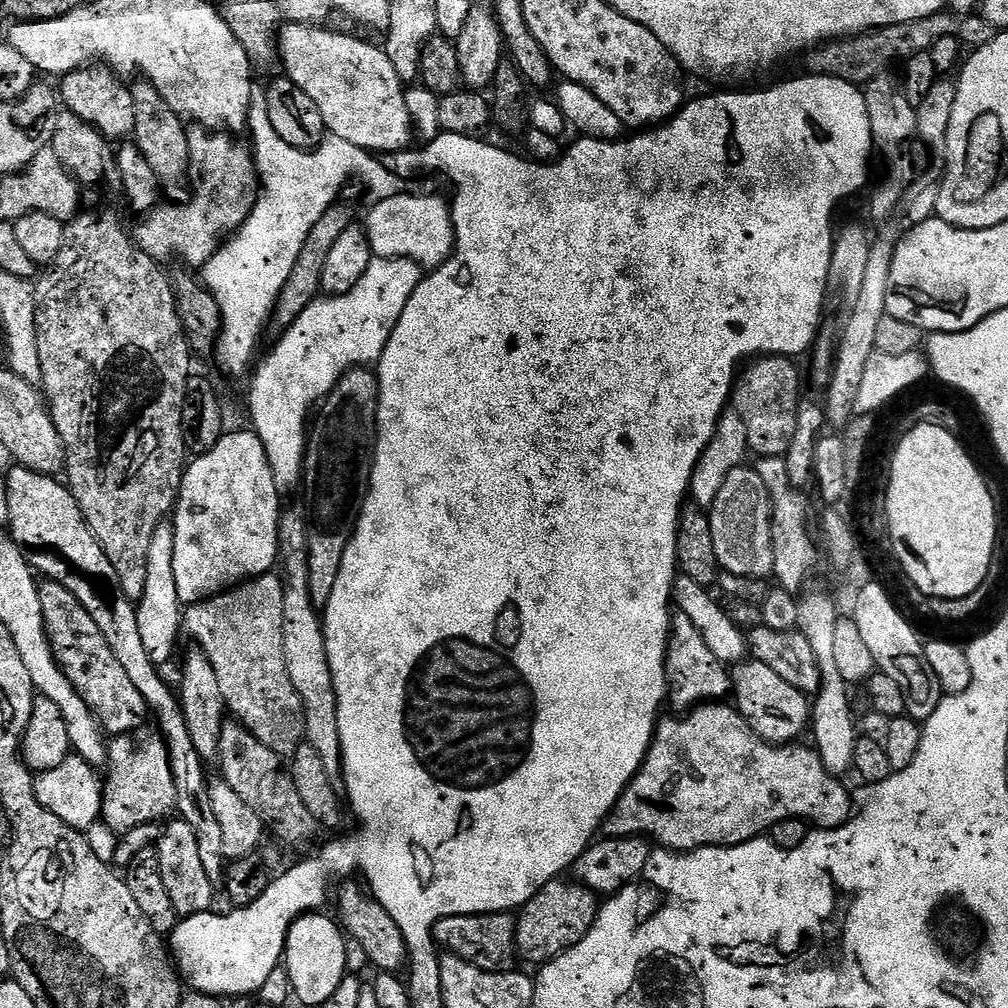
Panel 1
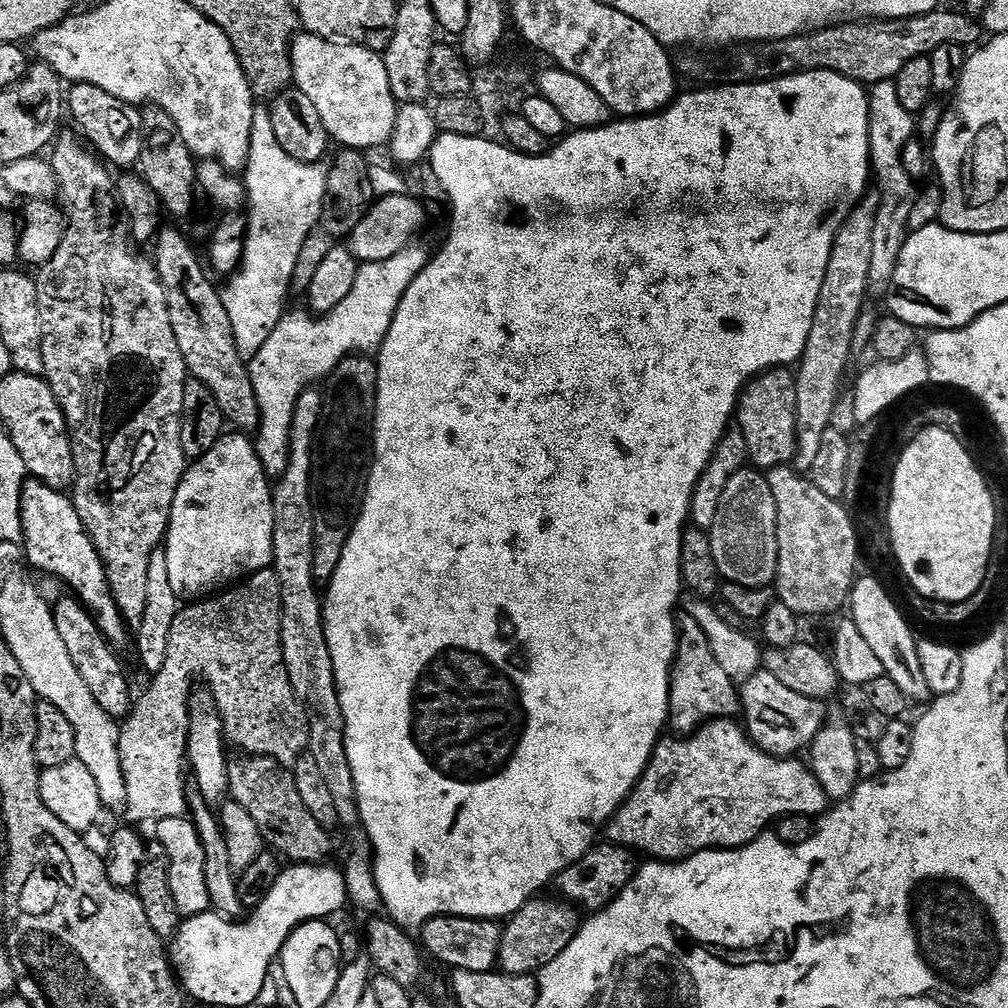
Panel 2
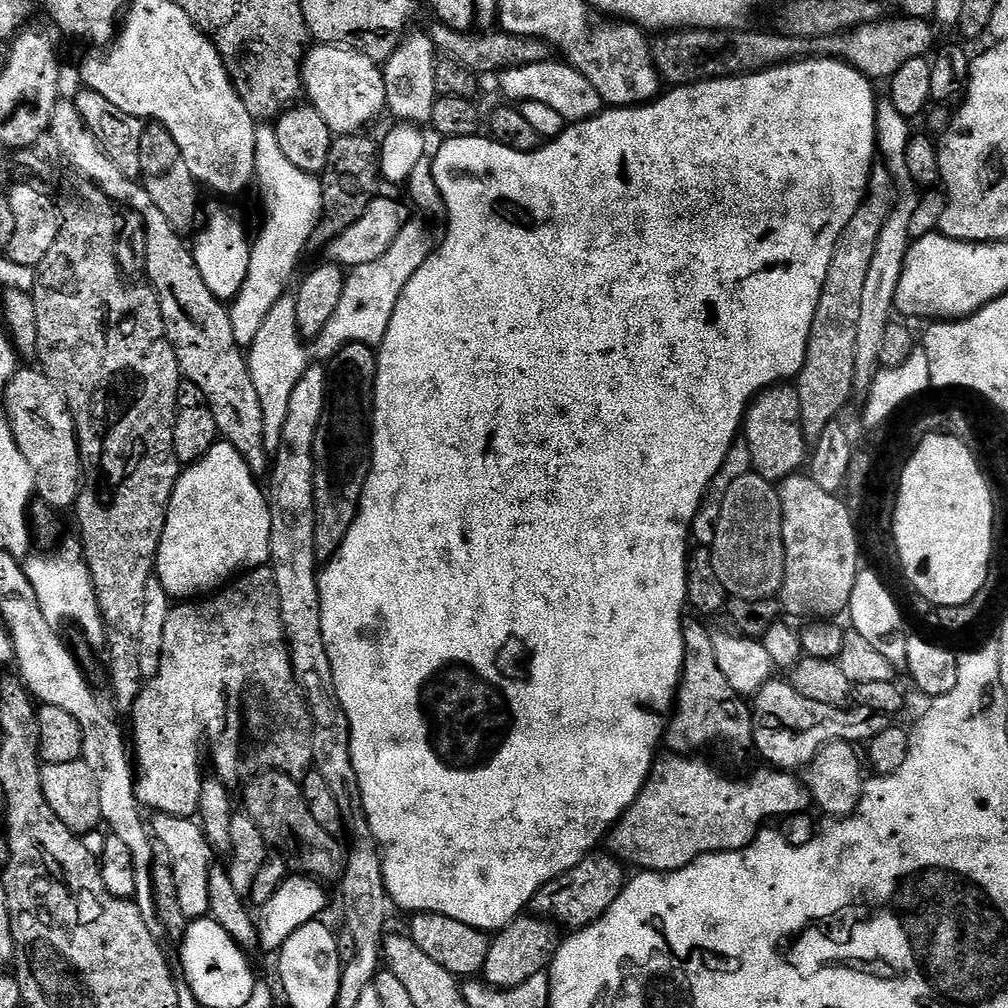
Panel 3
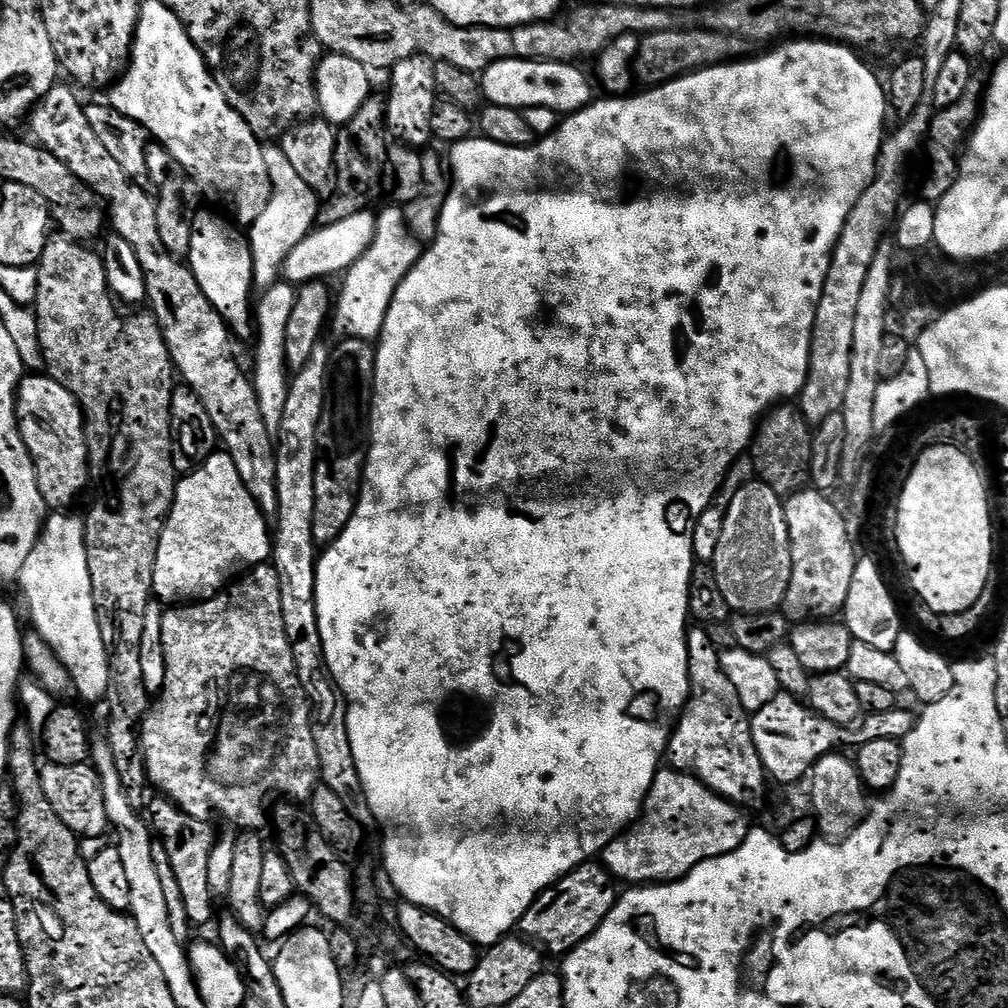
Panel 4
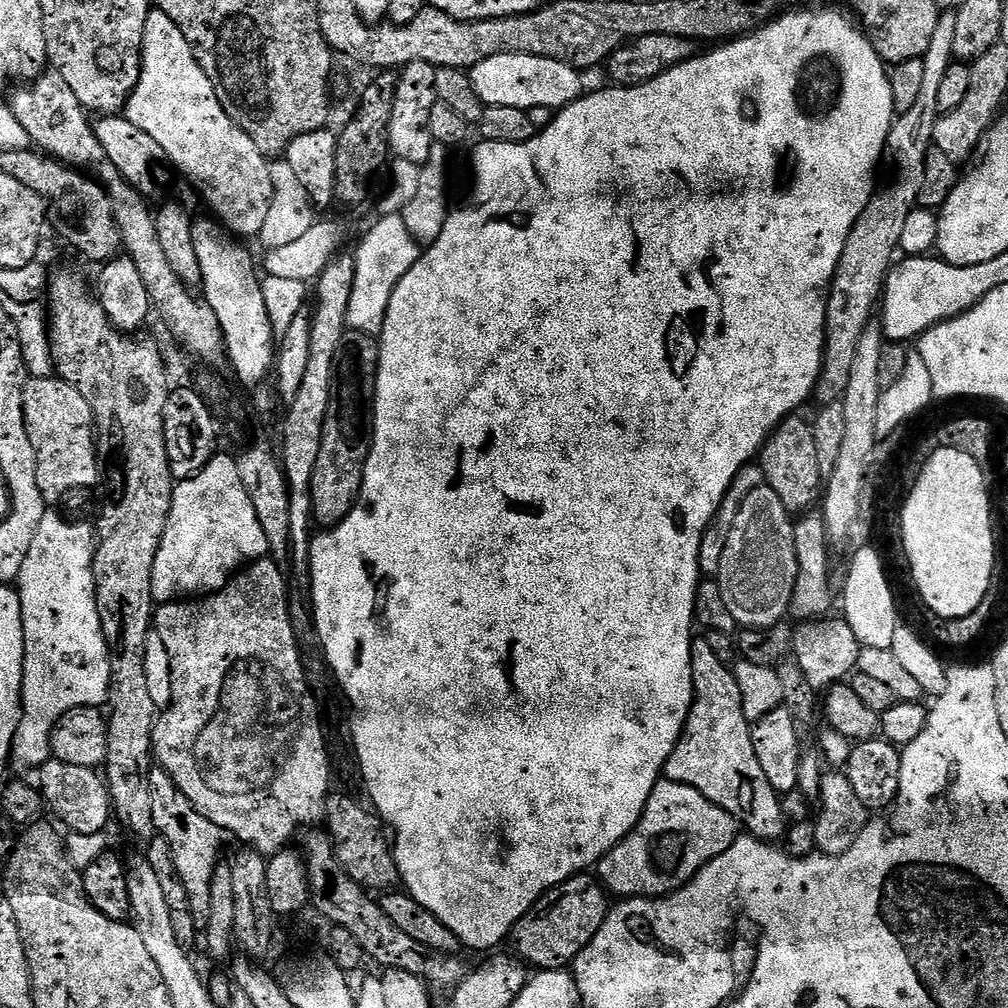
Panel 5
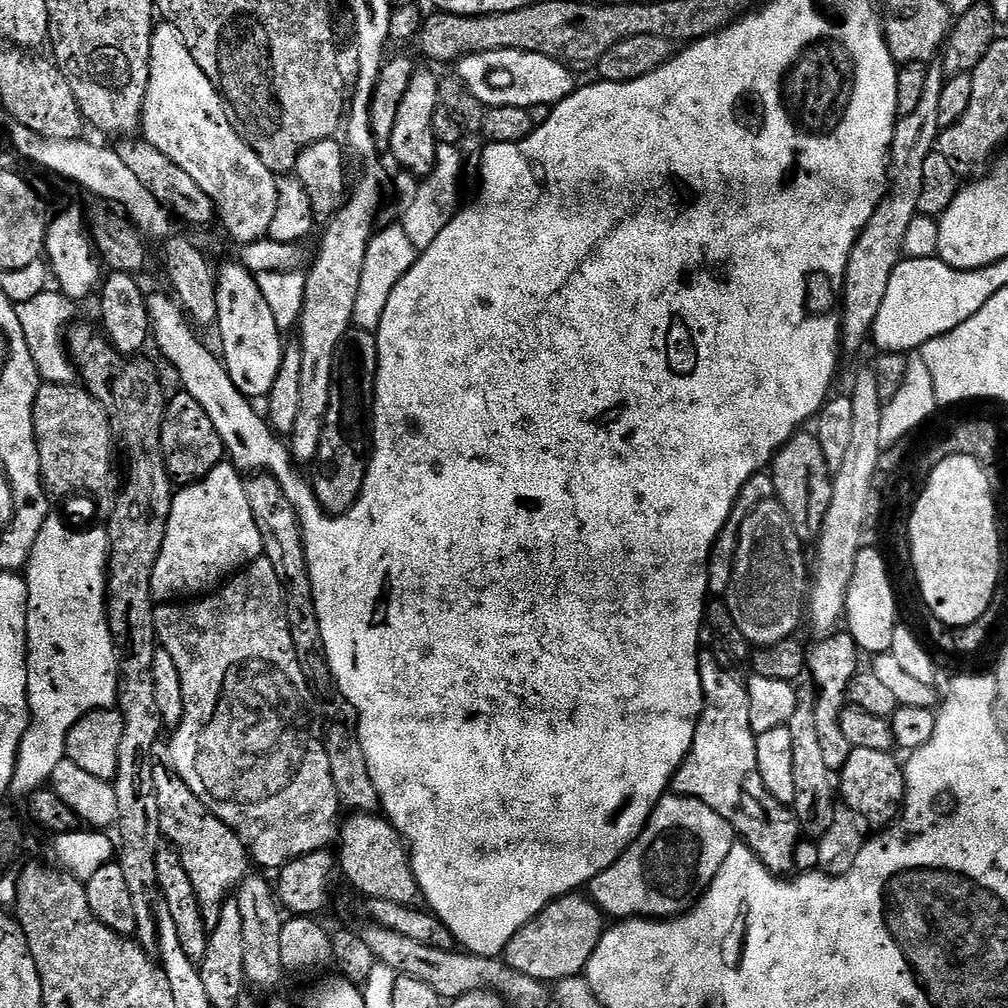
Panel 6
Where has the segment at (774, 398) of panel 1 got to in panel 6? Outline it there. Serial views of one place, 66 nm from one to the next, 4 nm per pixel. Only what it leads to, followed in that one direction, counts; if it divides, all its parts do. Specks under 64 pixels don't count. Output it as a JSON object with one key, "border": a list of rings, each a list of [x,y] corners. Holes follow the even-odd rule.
{"border":[[[801,430],[795,436],[791,436],[772,457],[770,475],[776,491],[775,499],[779,500],[780,505],[786,510],[798,538],[805,542],[815,541],[822,530],[822,522],[830,510],[834,475],[826,466],[822,446],[818,446],[815,434]]]}

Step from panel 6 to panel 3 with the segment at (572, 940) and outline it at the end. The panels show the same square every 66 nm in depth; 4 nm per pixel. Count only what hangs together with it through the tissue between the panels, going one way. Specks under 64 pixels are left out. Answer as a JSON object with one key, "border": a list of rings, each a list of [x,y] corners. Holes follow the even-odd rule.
{"border":[[[607,851],[591,852],[589,856],[582,858],[582,862],[578,862],[578,866],[546,882],[546,886],[542,886],[542,890],[538,890],[538,894],[532,899],[531,911],[557,925],[565,924],[568,930],[589,928],[593,922],[603,918],[606,910],[614,906],[618,894],[622,894],[626,883],[624,871],[625,865]]]}

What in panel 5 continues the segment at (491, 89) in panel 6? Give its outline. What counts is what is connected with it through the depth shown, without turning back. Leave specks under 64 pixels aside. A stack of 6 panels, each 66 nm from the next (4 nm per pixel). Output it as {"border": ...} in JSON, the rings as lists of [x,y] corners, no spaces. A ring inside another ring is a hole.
{"border":[[[498,54],[494,58],[486,58],[486,62],[478,62],[478,66],[470,69],[470,75],[474,90],[478,90],[486,106],[550,107],[559,110],[580,99],[585,91],[580,81],[581,73],[571,64],[530,54]]]}

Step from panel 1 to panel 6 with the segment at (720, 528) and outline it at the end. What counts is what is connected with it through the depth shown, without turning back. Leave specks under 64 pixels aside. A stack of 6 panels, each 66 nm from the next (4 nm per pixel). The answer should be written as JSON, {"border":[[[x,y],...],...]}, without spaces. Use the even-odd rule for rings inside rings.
{"border":[[[763,500],[750,510],[746,522],[742,522],[738,534],[738,546],[732,563],[732,580],[728,584],[726,603],[732,611],[736,628],[745,641],[752,646],[763,646],[785,640],[787,636],[796,636],[796,627],[806,616],[806,601],[810,587],[810,560],[804,557],[805,541],[798,538],[786,510],[779,500]]]}

